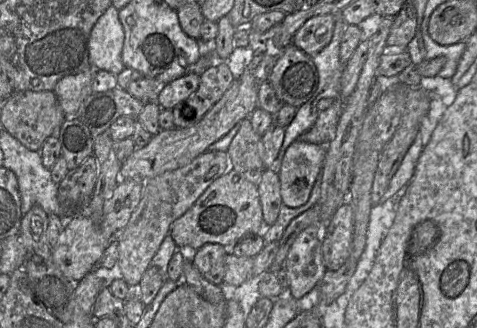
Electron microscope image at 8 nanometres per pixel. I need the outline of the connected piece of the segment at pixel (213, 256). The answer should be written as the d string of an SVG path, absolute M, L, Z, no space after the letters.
M208 243L201 247L192 261L199 272L214 285L224 284L225 258L231 247Z

